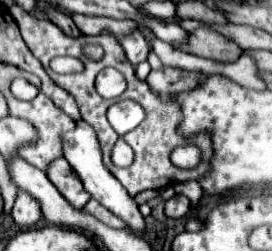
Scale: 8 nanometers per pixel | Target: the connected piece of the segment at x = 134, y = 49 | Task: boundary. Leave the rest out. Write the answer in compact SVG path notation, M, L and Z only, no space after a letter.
M139 28L129 32L129 34L125 34L125 36L121 36L121 38L117 38L117 40L123 46L123 50L127 54L127 60L133 66L137 66L139 62L147 60L147 54L149 54L151 48L149 48L149 42L145 40L145 36L143 36L143 32Z

